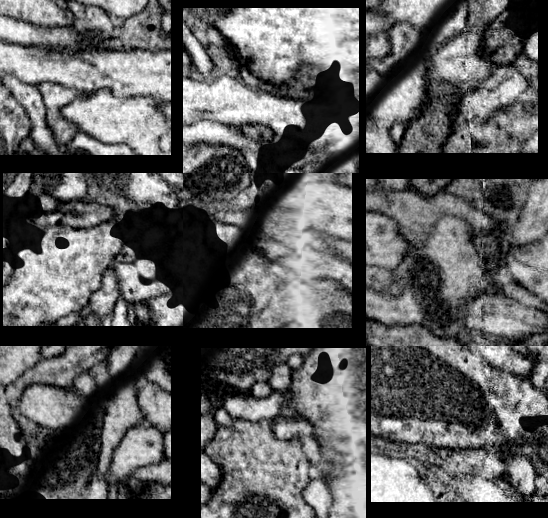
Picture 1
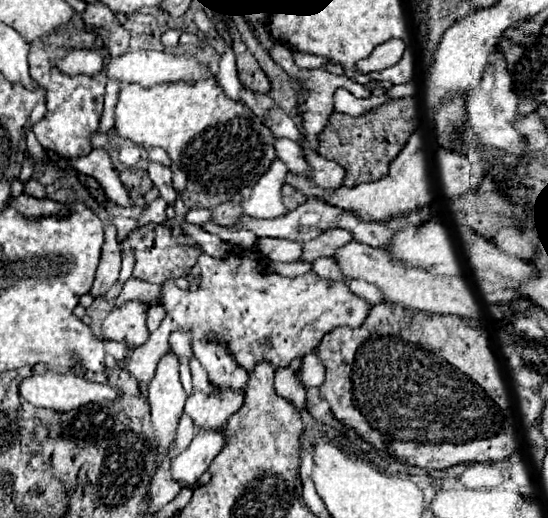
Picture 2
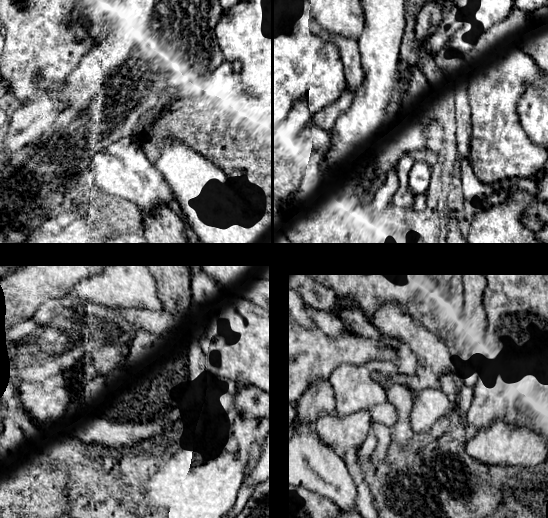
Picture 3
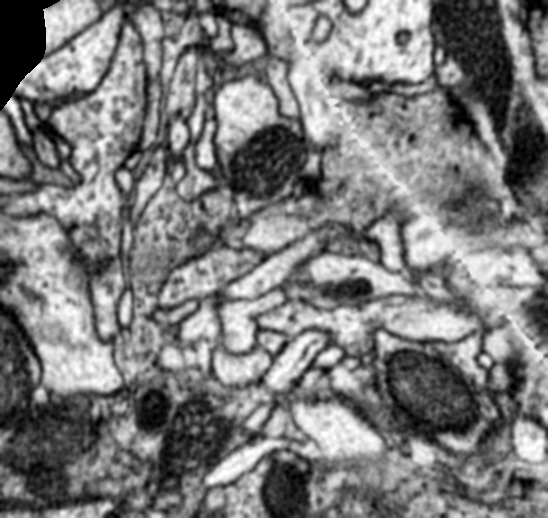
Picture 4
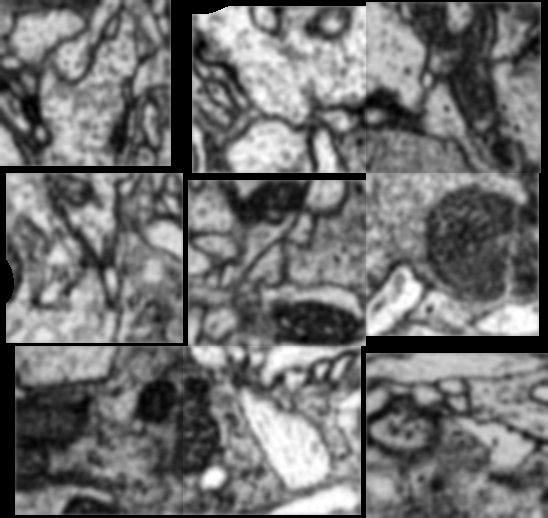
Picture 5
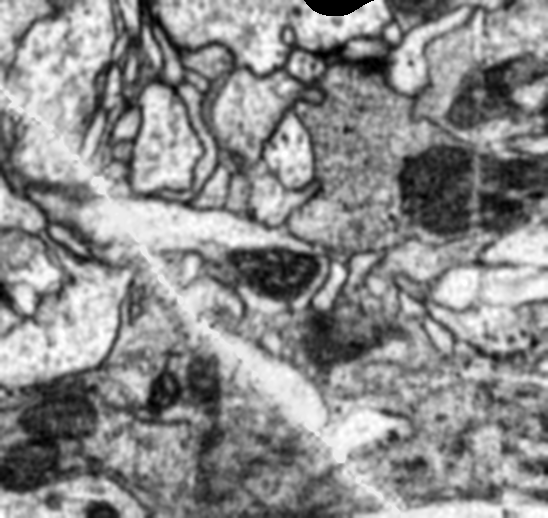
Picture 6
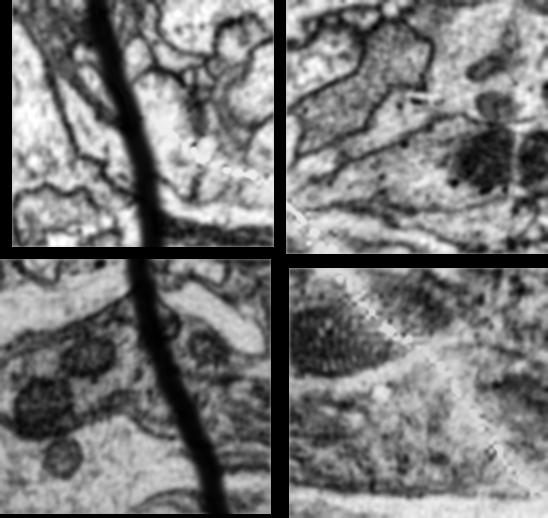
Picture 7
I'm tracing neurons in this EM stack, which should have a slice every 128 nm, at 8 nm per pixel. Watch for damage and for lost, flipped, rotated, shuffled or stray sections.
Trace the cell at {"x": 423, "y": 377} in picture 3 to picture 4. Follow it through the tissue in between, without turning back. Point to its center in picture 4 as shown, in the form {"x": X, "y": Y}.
{"x": 204, "y": 276}

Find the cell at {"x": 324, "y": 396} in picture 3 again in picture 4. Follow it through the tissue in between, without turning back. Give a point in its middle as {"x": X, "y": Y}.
{"x": 272, "y": 342}

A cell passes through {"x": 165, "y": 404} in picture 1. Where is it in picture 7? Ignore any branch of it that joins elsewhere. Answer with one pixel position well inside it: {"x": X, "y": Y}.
{"x": 185, "y": 265}

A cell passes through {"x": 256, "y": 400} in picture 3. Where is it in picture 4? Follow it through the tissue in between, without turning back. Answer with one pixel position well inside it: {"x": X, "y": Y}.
{"x": 332, "y": 355}

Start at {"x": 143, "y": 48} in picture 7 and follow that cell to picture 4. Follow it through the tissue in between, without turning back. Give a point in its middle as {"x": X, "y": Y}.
{"x": 149, "y": 184}

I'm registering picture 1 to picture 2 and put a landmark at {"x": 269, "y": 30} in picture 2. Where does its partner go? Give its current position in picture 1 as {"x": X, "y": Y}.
{"x": 258, "y": 65}

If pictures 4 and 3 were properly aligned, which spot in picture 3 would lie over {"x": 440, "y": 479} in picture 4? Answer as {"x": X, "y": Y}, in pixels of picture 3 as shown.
{"x": 114, "y": 451}

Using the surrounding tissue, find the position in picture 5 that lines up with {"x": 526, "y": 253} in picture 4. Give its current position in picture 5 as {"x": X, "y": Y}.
{"x": 521, "y": 308}

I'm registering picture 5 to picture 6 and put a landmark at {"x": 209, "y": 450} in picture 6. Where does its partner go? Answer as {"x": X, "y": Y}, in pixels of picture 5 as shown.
{"x": 201, "y": 453}

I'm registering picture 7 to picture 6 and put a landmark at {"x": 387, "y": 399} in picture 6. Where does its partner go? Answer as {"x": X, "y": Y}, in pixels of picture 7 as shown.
{"x": 397, "y": 405}

